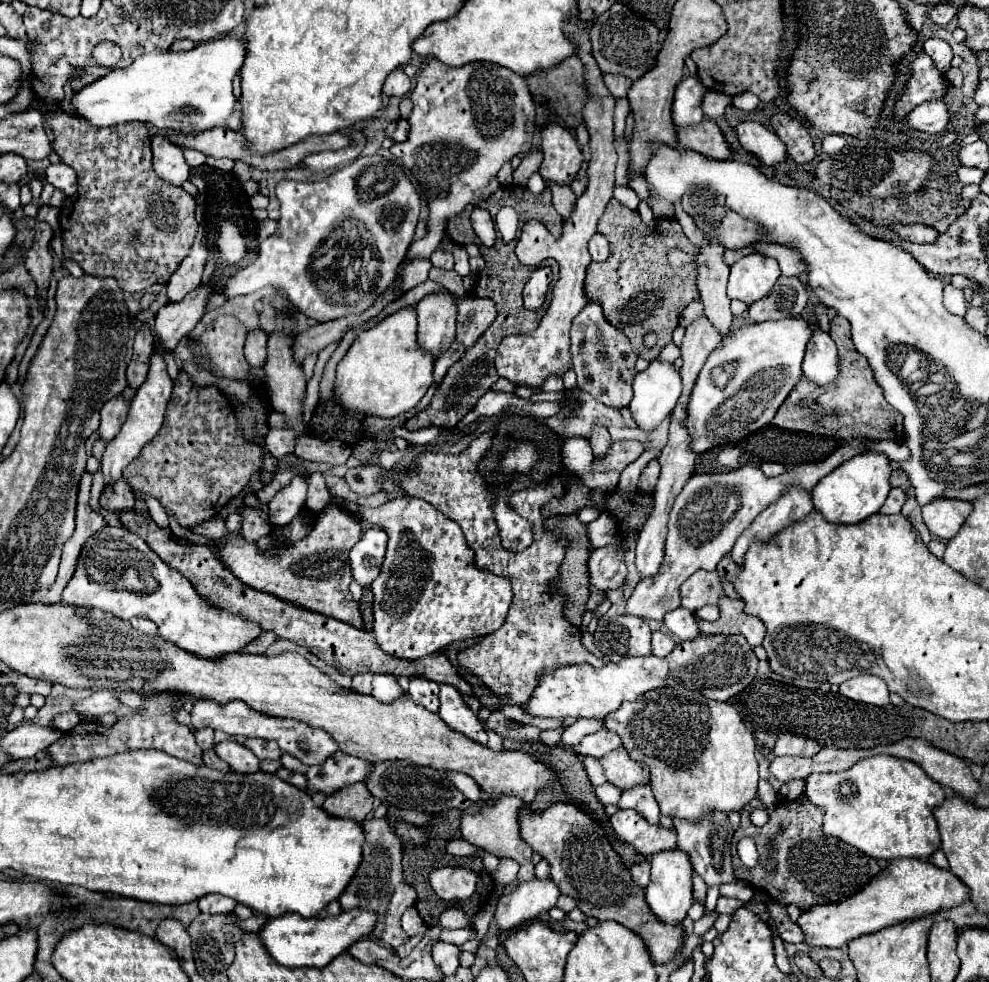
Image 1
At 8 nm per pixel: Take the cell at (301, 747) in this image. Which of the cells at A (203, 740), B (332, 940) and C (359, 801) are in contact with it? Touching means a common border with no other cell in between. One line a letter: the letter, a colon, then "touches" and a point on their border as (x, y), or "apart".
A: touches (204, 728)
B: apart
C: apart

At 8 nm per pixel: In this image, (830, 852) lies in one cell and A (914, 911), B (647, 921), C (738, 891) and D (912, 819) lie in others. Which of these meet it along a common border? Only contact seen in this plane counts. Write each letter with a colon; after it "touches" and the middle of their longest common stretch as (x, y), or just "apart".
A: touches (846, 898)
B: apart
C: touches (750, 884)
D: touches (847, 843)

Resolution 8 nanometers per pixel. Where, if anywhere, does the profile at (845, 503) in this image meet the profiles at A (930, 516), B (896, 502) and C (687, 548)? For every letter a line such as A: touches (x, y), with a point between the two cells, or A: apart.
A: apart
B: touches (885, 499)
C: touches (834, 469)

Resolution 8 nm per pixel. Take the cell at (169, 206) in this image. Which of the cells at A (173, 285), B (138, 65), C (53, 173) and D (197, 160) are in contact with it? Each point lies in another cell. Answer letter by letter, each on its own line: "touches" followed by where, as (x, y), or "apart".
A: touches (185, 257)
B: touches (107, 125)
C: touches (69, 166)
D: apart

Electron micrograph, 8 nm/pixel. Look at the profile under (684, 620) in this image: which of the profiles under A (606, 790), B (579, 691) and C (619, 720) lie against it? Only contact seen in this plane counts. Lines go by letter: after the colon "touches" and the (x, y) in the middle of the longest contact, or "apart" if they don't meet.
A: apart
B: touches (690, 639)
C: apart

